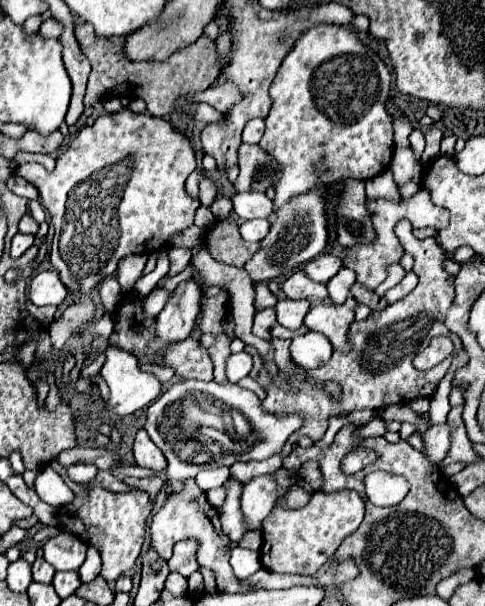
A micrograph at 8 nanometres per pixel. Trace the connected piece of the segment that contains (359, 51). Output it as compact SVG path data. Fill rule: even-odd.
M316 25L302 33L288 57L284 57L272 87L272 109L266 117L266 133L258 143L262 151L272 155L282 171L276 183L276 197L272 213L276 213L290 199L316 189L320 183L336 183L342 179L368 181L382 173L392 159L392 117L384 103L390 89L390 71L380 57L368 49L354 31L342 25Z

